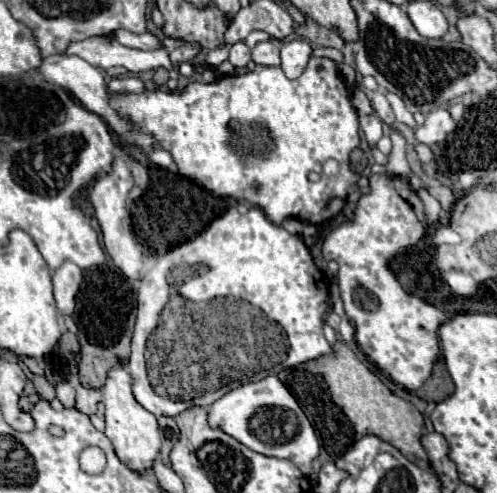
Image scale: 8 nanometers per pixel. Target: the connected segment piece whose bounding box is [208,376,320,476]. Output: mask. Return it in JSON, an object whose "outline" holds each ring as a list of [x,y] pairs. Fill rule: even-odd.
{"outline":[[[266,376],[230,390],[208,408],[208,424],[210,428],[222,428],[228,436],[258,454],[288,458],[306,476],[312,472],[312,462],[320,454],[320,442],[310,420],[276,376]]]}

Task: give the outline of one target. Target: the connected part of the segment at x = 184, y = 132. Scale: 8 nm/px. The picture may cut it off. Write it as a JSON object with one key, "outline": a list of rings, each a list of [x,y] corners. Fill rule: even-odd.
{"outline":[[[312,56],[308,68],[304,70],[304,74],[296,80],[288,80],[286,74],[282,72],[280,66],[256,66],[252,72],[246,72],[246,74],[234,74],[234,76],[224,76],[224,78],[218,78],[216,82],[212,84],[204,84],[204,82],[192,82],[186,86],[184,92],[162,92],[162,90],[154,90],[154,92],[142,92],[142,94],[124,94],[124,96],[112,96],[110,98],[110,104],[112,108],[116,108],[122,116],[126,116],[130,122],[134,122],[142,132],[146,134],[152,134],[160,146],[164,146],[172,156],[174,156],[174,162],[178,164],[180,168],[180,174],[196,180],[198,184],[202,184],[206,190],[214,192],[216,196],[232,196],[232,198],[242,198],[254,206],[258,206],[266,218],[274,224],[282,224],[282,220],[286,218],[300,218],[300,220],[306,220],[310,224],[320,224],[324,220],[330,220],[334,216],[340,214],[340,210],[344,208],[346,204],[346,196],[348,196],[348,188],[358,182],[360,174],[354,174],[350,170],[350,152],[354,148],[358,148],[360,144],[360,126],[358,126],[358,114],[354,110],[354,106],[350,104],[350,90],[348,86],[344,84],[344,80],[340,78],[340,72],[338,72],[338,66],[328,60],[328,58],[316,58]],[[258,182],[260,184],[260,190],[254,192],[252,190],[252,184]]]}

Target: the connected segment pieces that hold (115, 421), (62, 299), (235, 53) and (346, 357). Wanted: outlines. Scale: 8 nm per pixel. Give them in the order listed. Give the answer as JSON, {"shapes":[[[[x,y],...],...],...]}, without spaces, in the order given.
{"shapes":[[[[112,368],[108,372],[106,384],[102,388],[102,398],[106,406],[106,436],[114,446],[116,456],[130,470],[138,474],[146,474],[148,468],[154,466],[154,460],[160,456],[160,428],[154,414],[142,408],[132,396],[132,378],[124,368]]],[[[64,262],[52,274],[52,282],[54,282],[54,298],[56,298],[58,314],[74,316],[74,298],[82,284],[82,270],[72,262]]],[[[244,42],[232,44],[230,46],[230,58],[228,58],[236,68],[242,68],[250,62],[250,48]]],[[[338,340],[332,346],[332,354],[310,360],[310,362],[302,364],[300,368],[306,370],[306,372],[322,376],[326,388],[330,390],[330,396],[332,396],[334,404],[340,406],[344,410],[344,414],[348,416],[348,420],[352,422],[352,426],[356,430],[356,440],[366,436],[366,434],[376,434],[380,440],[396,446],[410,462],[418,464],[422,470],[430,470],[428,456],[426,456],[426,452],[420,444],[422,426],[424,426],[422,414],[410,402],[394,396],[378,380],[378,376],[374,372],[370,372],[368,366],[364,366],[356,358],[356,354],[344,342]]]]}

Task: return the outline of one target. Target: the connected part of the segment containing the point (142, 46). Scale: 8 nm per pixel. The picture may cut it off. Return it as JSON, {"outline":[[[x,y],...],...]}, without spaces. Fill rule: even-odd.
{"outline":[[[116,30],[112,34],[120,44],[128,46],[128,48],[138,48],[138,50],[154,50],[154,48],[160,48],[162,42],[150,34],[150,32],[144,32],[144,34],[134,34],[134,32],[128,32],[128,30]]]}

